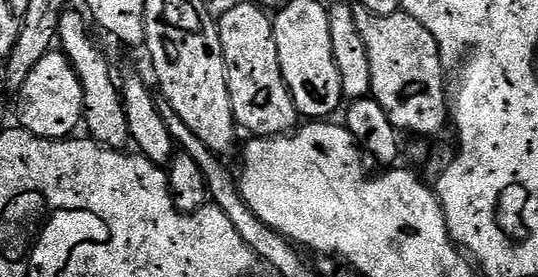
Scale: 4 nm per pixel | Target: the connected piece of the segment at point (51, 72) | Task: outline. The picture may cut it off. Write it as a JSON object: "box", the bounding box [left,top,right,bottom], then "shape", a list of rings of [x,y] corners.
{"box":[16,51,84,139],"shape":[[[48,51],[46,57],[30,69],[30,77],[26,77],[17,99],[20,99],[16,103],[16,111],[20,114],[18,123],[25,131],[43,139],[67,139],[77,134],[76,126],[81,126],[84,117],[82,85],[63,51]]]}

